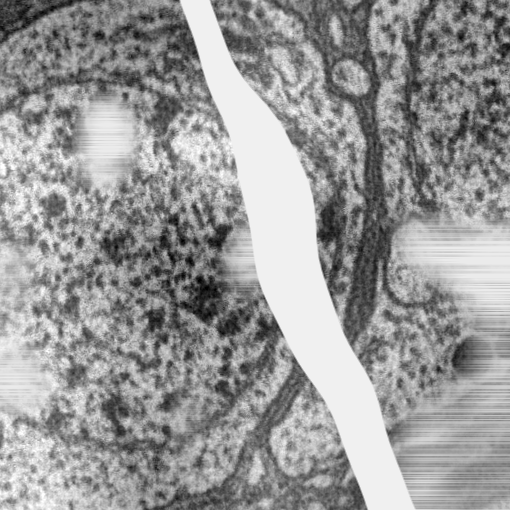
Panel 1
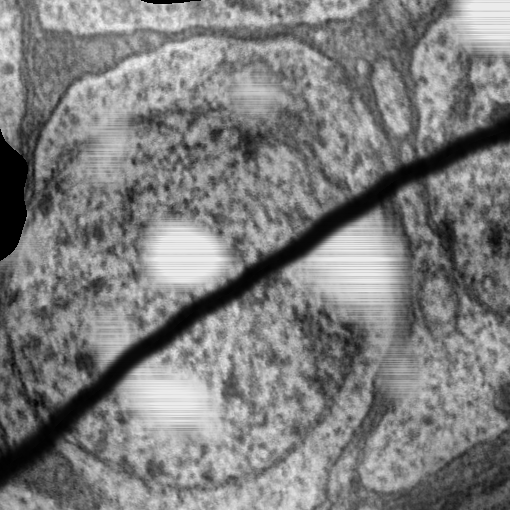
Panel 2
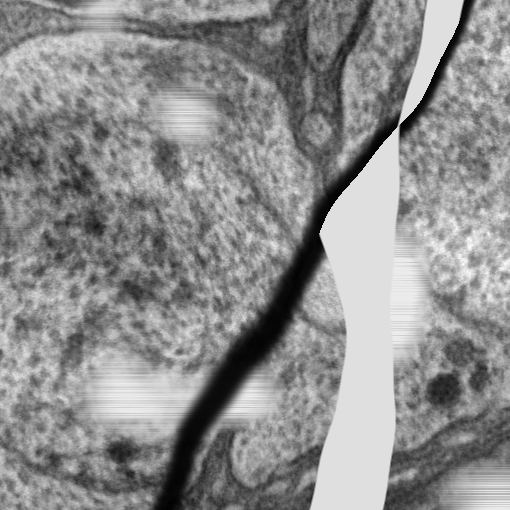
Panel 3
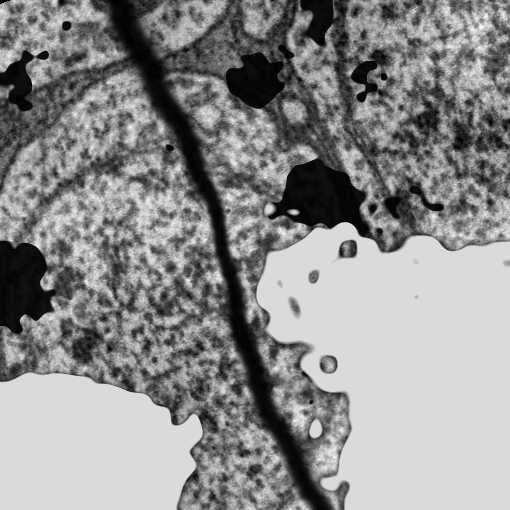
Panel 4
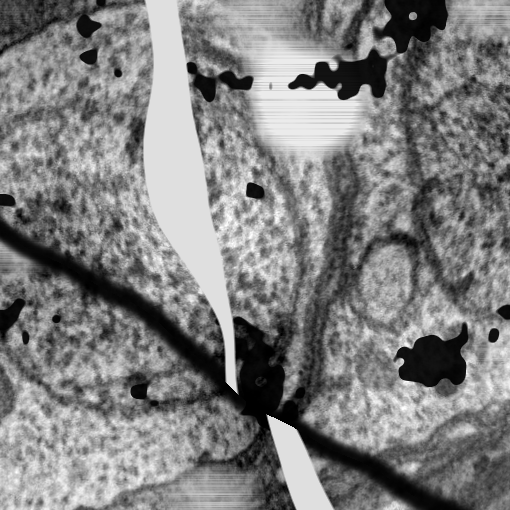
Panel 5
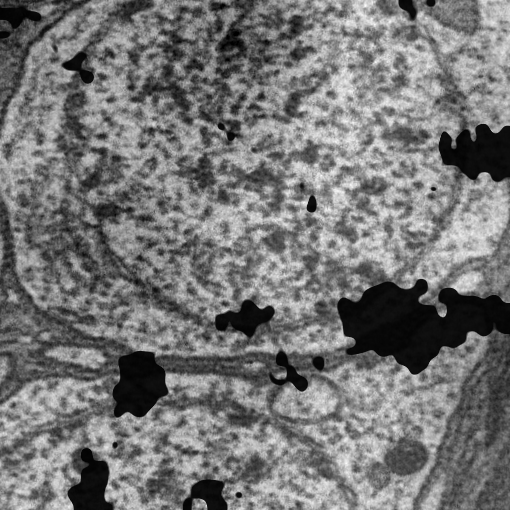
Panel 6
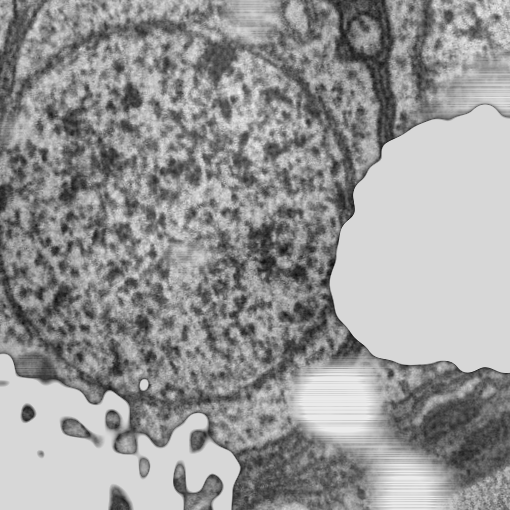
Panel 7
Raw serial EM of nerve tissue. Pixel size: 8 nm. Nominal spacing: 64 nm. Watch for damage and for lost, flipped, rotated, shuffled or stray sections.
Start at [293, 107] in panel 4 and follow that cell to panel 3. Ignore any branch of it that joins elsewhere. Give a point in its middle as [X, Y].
[318, 131]

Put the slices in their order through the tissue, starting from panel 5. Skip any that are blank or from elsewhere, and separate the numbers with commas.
5, 3, 1, 7, 4, 6, 2

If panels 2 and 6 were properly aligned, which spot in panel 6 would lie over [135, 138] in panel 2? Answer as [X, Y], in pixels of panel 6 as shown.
[88, 101]

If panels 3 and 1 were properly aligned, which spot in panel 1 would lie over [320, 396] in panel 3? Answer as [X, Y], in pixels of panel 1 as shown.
[402, 369]

